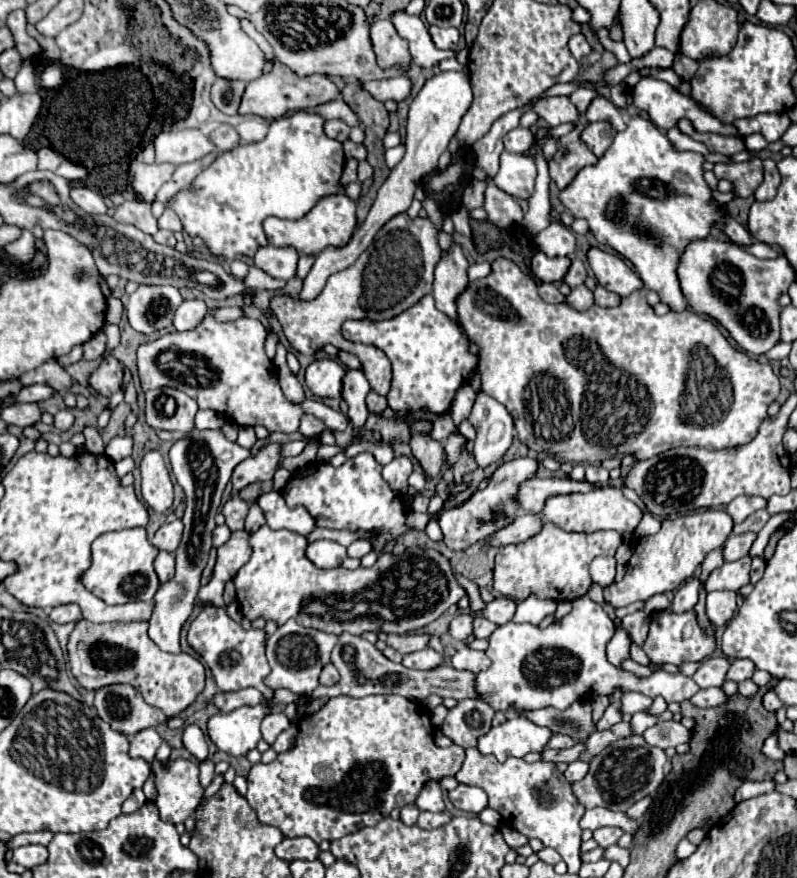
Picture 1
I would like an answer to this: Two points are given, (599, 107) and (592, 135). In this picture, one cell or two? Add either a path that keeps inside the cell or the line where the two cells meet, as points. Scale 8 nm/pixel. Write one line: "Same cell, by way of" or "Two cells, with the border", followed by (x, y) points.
Two cells, with the border (587, 122), (609, 122), (609, 124), (611, 124), (611, 126), (613, 126), (613, 128), (618, 133)

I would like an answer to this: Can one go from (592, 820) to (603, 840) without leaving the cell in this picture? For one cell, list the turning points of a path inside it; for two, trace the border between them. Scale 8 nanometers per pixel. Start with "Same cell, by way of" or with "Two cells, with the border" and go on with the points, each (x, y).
Two cells, with the border (593, 831), (598, 830), (602, 827), (616, 826), (620, 829), (623, 829), (624, 833)

